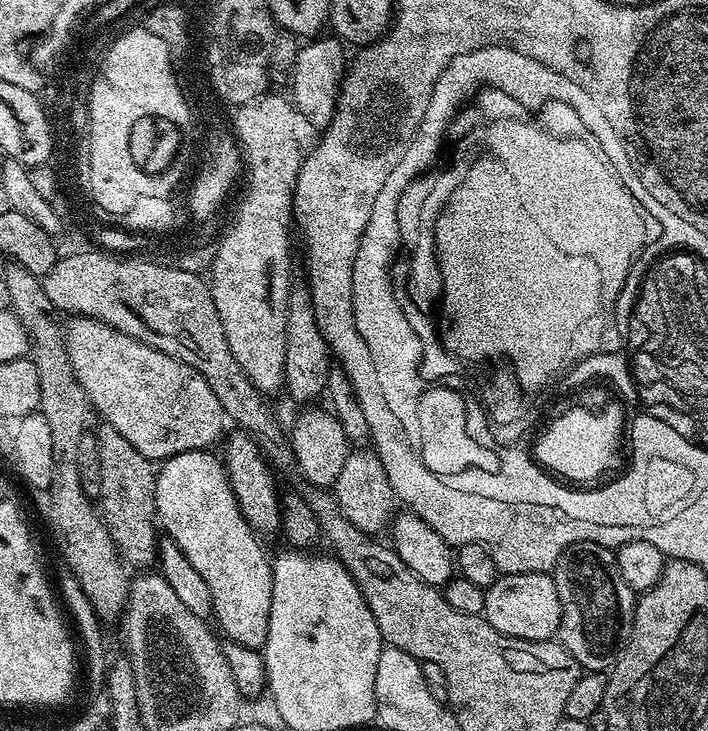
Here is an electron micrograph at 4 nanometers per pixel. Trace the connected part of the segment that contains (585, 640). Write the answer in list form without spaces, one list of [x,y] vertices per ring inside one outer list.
[[[582,541],[571,544],[558,558],[551,573],[562,602],[558,643],[589,672],[607,673],[632,633],[634,593],[618,574],[616,553],[611,547]]]

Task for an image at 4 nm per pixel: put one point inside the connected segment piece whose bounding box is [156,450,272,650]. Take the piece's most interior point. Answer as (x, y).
(194, 503)

